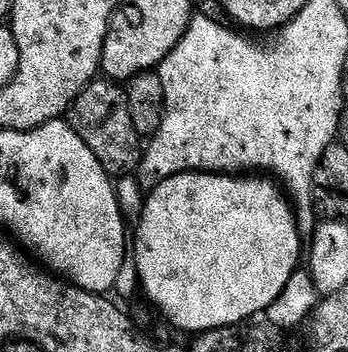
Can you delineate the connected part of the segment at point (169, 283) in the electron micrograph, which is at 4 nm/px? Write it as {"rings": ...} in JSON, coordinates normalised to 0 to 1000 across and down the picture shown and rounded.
{"rings":[[[517,491],[483,503],[443,537],[425,540],[414,563],[414,594],[399,608],[394,662],[382,673],[385,739],[394,741],[402,818],[417,821],[422,841],[440,852],[440,866],[500,923],[540,952],[592,946],[598,935],[644,935],[690,926],[690,912],[727,901],[739,878],[770,884],[779,861],[802,849],[802,827],[825,815],[825,793],[856,773],[871,741],[871,676],[853,653],[853,611],[833,563],[813,545],[810,528],[793,511],[764,509],[750,497],[649,497],[644,491]]]}

